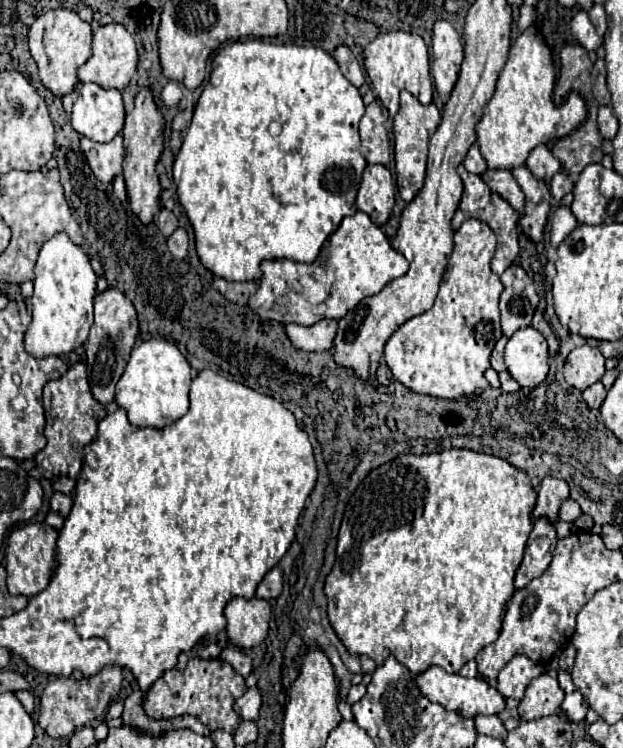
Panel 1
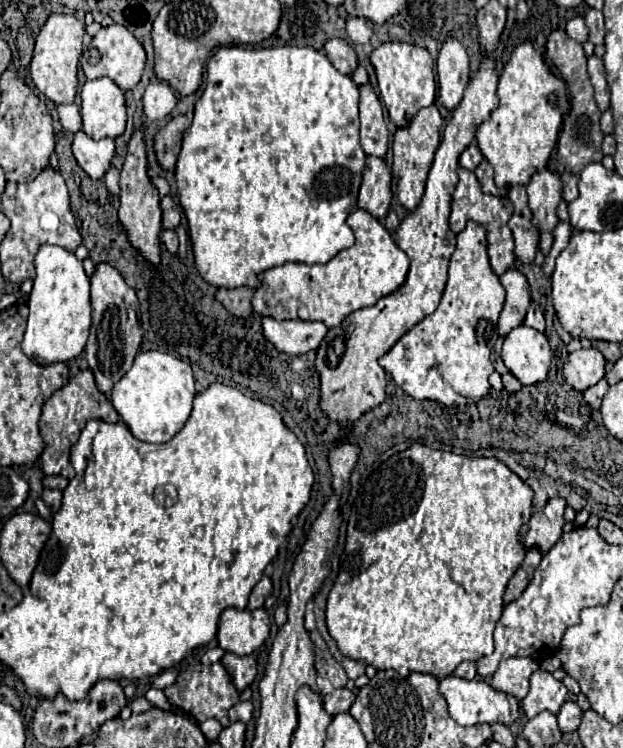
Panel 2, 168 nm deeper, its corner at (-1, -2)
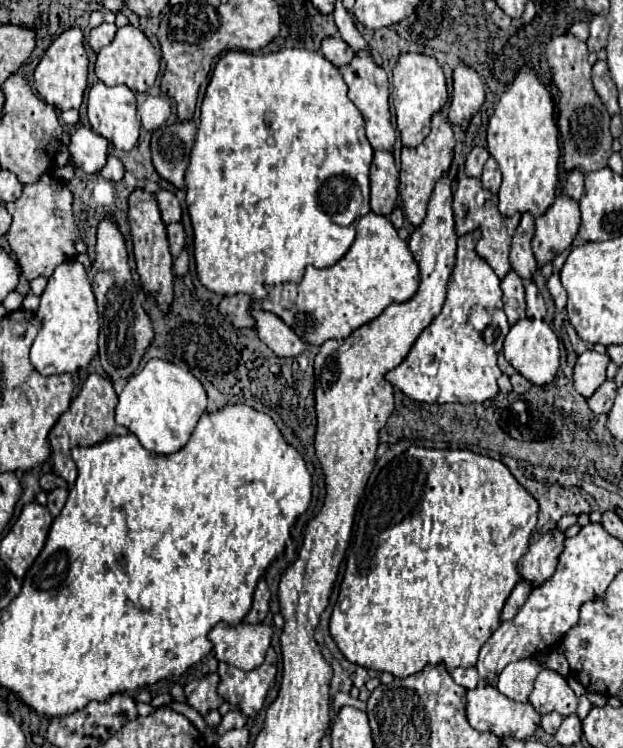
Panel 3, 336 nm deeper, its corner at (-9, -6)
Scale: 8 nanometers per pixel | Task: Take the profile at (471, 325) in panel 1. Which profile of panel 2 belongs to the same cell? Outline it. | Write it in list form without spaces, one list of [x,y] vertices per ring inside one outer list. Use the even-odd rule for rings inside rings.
[[[469,220],[465,230],[457,234],[457,248],[451,256],[449,266],[449,280],[443,290],[441,304],[433,314],[429,314],[425,320],[415,324],[407,334],[401,336],[401,340],[379,360],[383,370],[395,380],[397,386],[401,386],[411,398],[417,400],[435,400],[445,406],[463,406],[469,400],[481,400],[491,390],[489,386],[489,374],[495,372],[489,356],[497,334],[497,318],[503,310],[505,302],[505,288],[499,282],[499,276],[489,266],[487,256],[487,232],[481,224]]]

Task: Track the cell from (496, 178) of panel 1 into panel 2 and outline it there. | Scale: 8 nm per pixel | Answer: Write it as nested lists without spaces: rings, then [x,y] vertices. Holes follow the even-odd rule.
[[[483,160],[483,162],[477,166],[475,176],[477,176],[483,192],[489,192],[489,194],[493,194],[493,196],[505,196],[505,190],[501,190],[501,188],[495,186],[495,182],[493,182],[493,168],[489,166],[487,160]]]

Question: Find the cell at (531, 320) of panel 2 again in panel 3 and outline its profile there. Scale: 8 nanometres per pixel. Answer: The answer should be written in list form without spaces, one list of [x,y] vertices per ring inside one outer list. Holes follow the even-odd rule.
[[[533,282],[525,286],[525,294],[527,294],[527,316],[544,320],[547,315],[546,304]]]

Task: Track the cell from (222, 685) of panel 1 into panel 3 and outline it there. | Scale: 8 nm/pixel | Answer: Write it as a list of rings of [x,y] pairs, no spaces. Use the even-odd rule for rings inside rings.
[[[217,672],[205,674],[203,678],[189,682],[183,688],[185,702],[189,706],[193,706],[201,716],[205,716],[209,710],[217,710],[225,702],[223,696],[219,696],[219,692],[217,692],[219,682],[221,682],[221,678],[219,678]]]

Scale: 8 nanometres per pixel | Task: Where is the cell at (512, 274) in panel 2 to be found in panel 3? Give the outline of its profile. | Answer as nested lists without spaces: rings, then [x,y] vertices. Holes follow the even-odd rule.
[[[511,270],[501,280],[501,288],[503,288],[503,302],[505,302],[505,314],[509,318],[509,326],[515,326],[519,320],[525,318],[525,310],[527,310],[523,280],[519,278],[517,272]]]

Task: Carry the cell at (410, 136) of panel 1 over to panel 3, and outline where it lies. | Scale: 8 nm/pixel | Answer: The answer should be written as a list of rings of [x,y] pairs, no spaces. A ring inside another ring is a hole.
[[[437,112],[433,114],[433,122],[431,122],[431,132],[429,136],[415,148],[403,148],[401,152],[401,184],[399,184],[399,194],[403,200],[403,208],[405,214],[409,216],[413,226],[419,226],[427,214],[427,202],[429,196],[433,192],[435,182],[443,176],[443,172],[451,166],[453,162],[453,148],[455,148],[455,138],[453,138],[453,130],[449,120]]]

